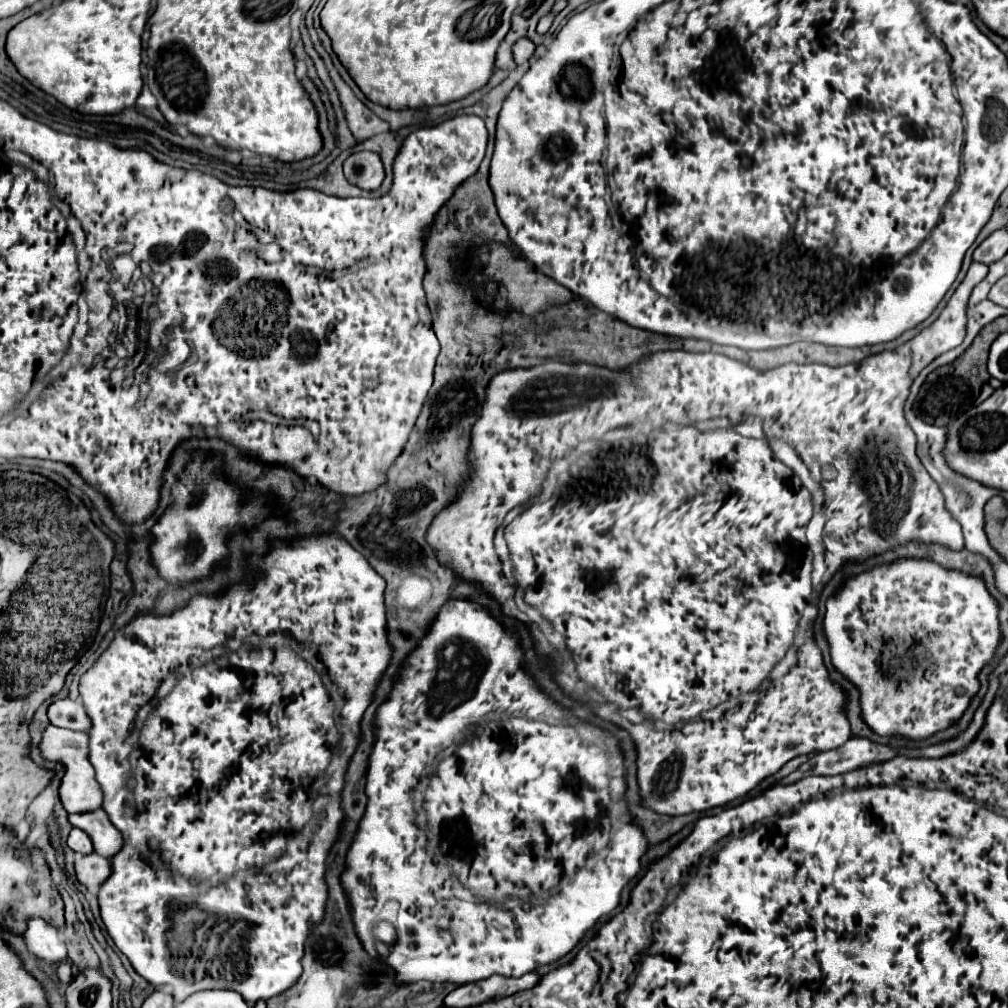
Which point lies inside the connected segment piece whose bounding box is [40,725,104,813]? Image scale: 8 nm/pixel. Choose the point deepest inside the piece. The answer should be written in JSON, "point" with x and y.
{"point":[79,790]}

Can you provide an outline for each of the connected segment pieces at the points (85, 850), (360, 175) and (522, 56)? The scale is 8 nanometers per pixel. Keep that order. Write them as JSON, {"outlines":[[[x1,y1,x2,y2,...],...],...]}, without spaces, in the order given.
{"outlines":[[[72,829,70,837,68,837,68,847,74,849,76,853,80,855,90,855,94,853,94,847,92,847,92,841,88,839,88,835,82,831,82,829]],[[358,151,344,161,344,175,352,185,374,191,384,180,384,165,378,153]],[[520,39,516,45,514,45,514,59,518,65,526,63,534,53,534,43,530,39]]]}

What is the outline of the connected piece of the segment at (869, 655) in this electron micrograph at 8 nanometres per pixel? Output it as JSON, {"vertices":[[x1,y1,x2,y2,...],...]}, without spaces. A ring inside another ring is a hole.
{"vertices":[[912,557,912,559,896,559,896,561,892,561,892,563,886,563,886,565,878,565,878,567,872,567,872,569,868,569,866,573,860,573,860,575,852,575,852,577,848,577,844,583,842,583,842,587,838,589,838,593,834,593,828,601,826,601,826,615,824,615,824,621,822,621,822,629,824,629,824,637,826,637,826,641,828,641,828,647,830,647,830,659,834,661,834,667,836,667,836,671,844,677,844,679,848,679,848,681,852,681,856,687,858,687,858,691,860,691,860,709,862,709,862,719,866,721,866,725,876,733,876,735,882,735,882,737,904,737,904,739,908,739,908,741,924,741,924,739,928,739,928,737,932,737,932,735,936,735,938,731,944,731,944,729,948,729,948,727,952,727,952,725,956,725,960,719,962,719,962,715,964,715,964,711,968,709,968,705,970,705,970,699,978,693,978,689,980,689,980,681,978,681,978,673,982,671,982,667,984,665,988,665,990,661,992,661,992,657,994,657,994,653,996,653,996,649,998,649,998,645,1000,645,1000,641,1002,641,1002,631,1000,631,1000,623,998,623,998,613,1000,613,1000,603,998,603,998,599,994,599,990,593,988,593,988,589,986,589,986,583,984,583,984,577,982,575,968,575,968,573,962,573,962,571,948,571,946,567,940,567,940,563,936,563,936,561,930,561,930,559,918,559,918,557],[914,637,918,637,920,639,920,645,922,645,922,657,926,659,926,657,930,657,930,659,926,659,926,663,922,663,920,667,916,667,916,669,912,669,912,675,908,675,908,683,900,683,898,681,898,677,890,677,890,675,886,675,886,663,878,663,878,659,882,657,882,653,884,653,884,645,888,643,888,645,892,645,892,647,896,647,896,661,898,659,902,659,904,657,904,653,912,647,912,643,914,643]]}

